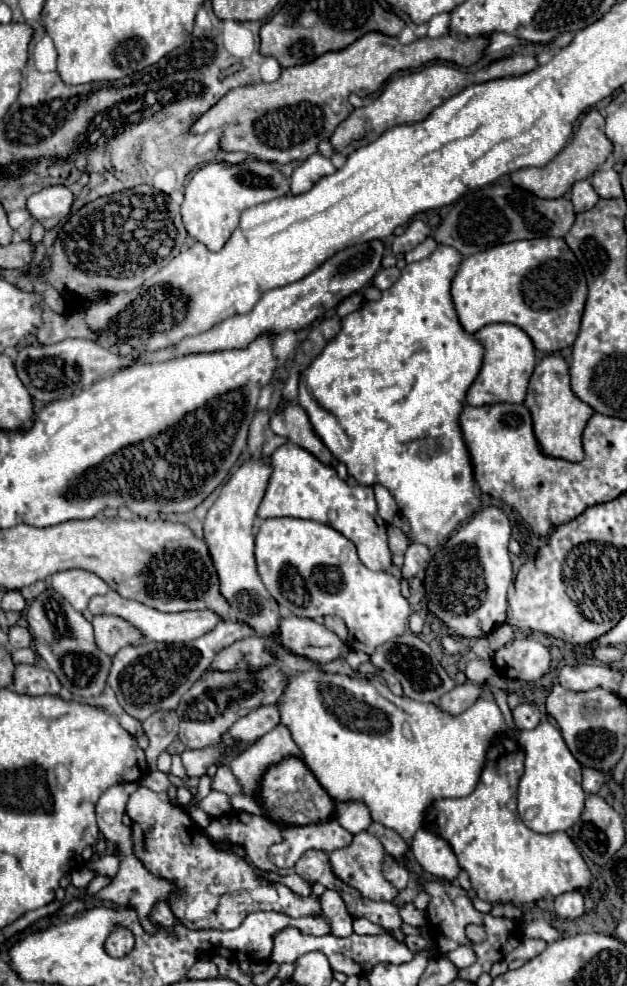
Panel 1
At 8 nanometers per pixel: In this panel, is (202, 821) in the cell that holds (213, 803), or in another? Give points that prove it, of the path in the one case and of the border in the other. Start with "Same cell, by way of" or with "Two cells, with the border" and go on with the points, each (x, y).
Two cells, with the border (199, 801), (199, 807), (202, 808), (204, 812), (207, 812), (212, 818)

